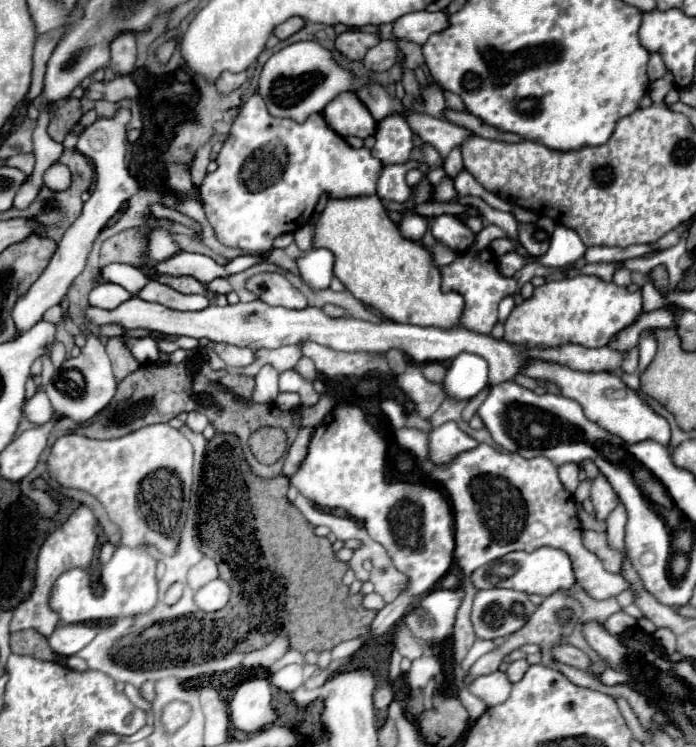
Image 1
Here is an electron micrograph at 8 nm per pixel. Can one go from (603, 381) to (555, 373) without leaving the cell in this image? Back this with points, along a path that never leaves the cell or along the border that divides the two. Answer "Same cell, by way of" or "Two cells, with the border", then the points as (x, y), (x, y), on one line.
Same cell, by way of (579, 378)

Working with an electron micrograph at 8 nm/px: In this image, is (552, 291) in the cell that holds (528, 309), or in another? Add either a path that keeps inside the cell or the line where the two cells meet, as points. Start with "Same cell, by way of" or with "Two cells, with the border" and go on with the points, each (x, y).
Same cell, by way of (546, 306)

